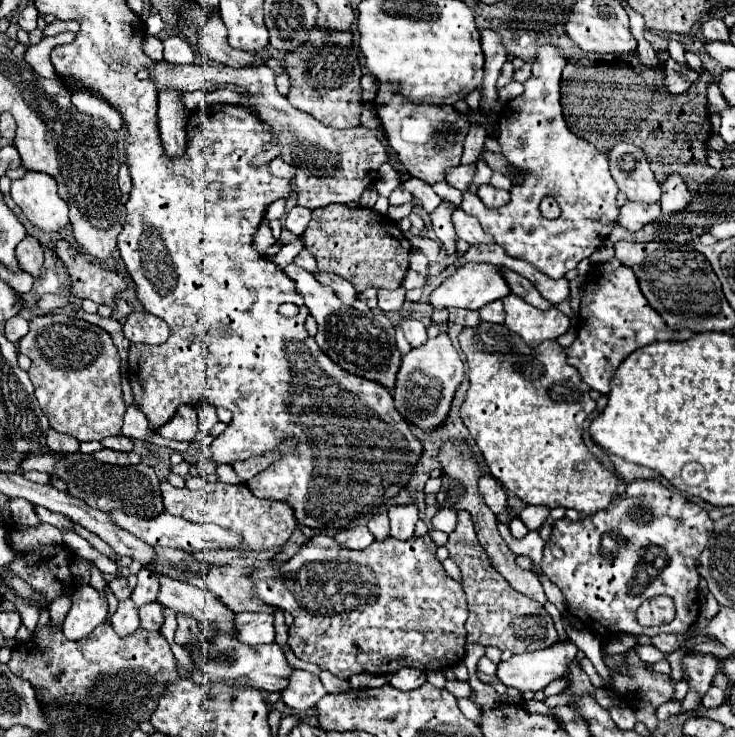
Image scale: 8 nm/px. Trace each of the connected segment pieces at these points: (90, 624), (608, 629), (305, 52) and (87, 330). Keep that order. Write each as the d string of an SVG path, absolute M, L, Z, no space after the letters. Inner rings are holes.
M81 585L73 591L73 607L65 617L63 633L67 639L85 639L97 625L107 621L109 605L91 585Z
M639 479L627 485L627 491L611 503L609 509L599 511L597 515L569 521L559 519L553 527L553 533L543 549L541 569L565 595L567 611L579 617L585 627L597 635L607 633L631 633L631 635L657 635L657 633L683 633L699 617L699 573L697 557L705 549L709 535L713 531L713 521L707 511L697 503L685 499L683 495L665 489L657 479ZM655 595L669 595L675 601L677 615L671 623L661 627L641 627L635 619L639 605Z
M313 27L313 33L309 33L305 47L297 47L297 51L285 53L281 65L291 79L291 89L287 93L287 99L291 101L293 107L313 115L327 127L349 129L359 125L359 115L363 109L363 99L361 99L363 89L359 81L363 77L363 71L359 63L359 53L353 47L351 31L321 31L321 27ZM313 81L333 81L327 87L337 87L337 89L325 89L325 85L315 87Z
M61 313L33 317L29 321L29 333L17 343L19 353L27 355L33 363L29 369L29 379L35 385L35 397L41 411L49 417L55 431L75 437L77 441L101 441L111 435L119 435L125 415L125 403L121 393L121 367L119 353L107 331L81 321L77 317L67 317Z

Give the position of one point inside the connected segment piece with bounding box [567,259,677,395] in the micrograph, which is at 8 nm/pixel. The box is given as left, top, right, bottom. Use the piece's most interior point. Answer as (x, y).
(616, 319)

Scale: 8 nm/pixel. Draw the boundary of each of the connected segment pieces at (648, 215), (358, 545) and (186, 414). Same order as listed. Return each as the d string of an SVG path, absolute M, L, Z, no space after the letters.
M627 201L621 207L621 225L629 231L639 231L643 225L647 225L649 221L661 217L661 207L659 203L655 205L645 205L645 203L633 203Z
M356 525L342 529L335 535L335 539L341 545L345 545L347 549L365 549L365 547L369 547L375 541L375 537L367 529L367 525L363 525L363 527Z
M181 405L173 419L159 429L161 437L175 441L193 441L197 433L197 409L193 405Z

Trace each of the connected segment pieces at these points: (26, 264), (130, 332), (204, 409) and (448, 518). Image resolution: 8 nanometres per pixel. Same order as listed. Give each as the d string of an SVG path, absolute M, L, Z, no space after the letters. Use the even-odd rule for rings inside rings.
M27 235L17 247L15 247L15 255L17 255L17 263L19 269L33 275L35 279L41 277L41 267L43 267L43 247L41 243L37 243L35 237Z
M133 311L123 327L123 333L131 343L161 345L169 337L169 327L163 323L163 319L147 311Z
M201 405L199 407L199 429L209 433L209 429L217 423L217 415L215 409L211 405Z
M445 506L431 519L432 527L450 534L457 525L457 511Z

